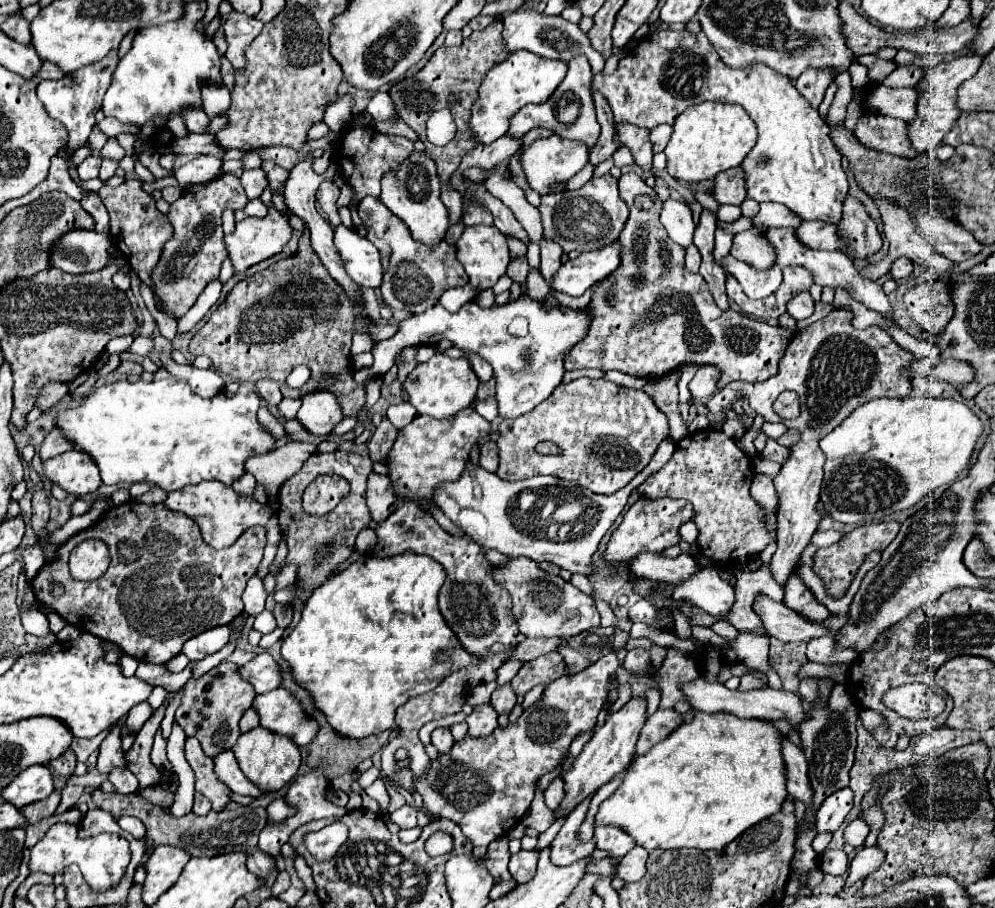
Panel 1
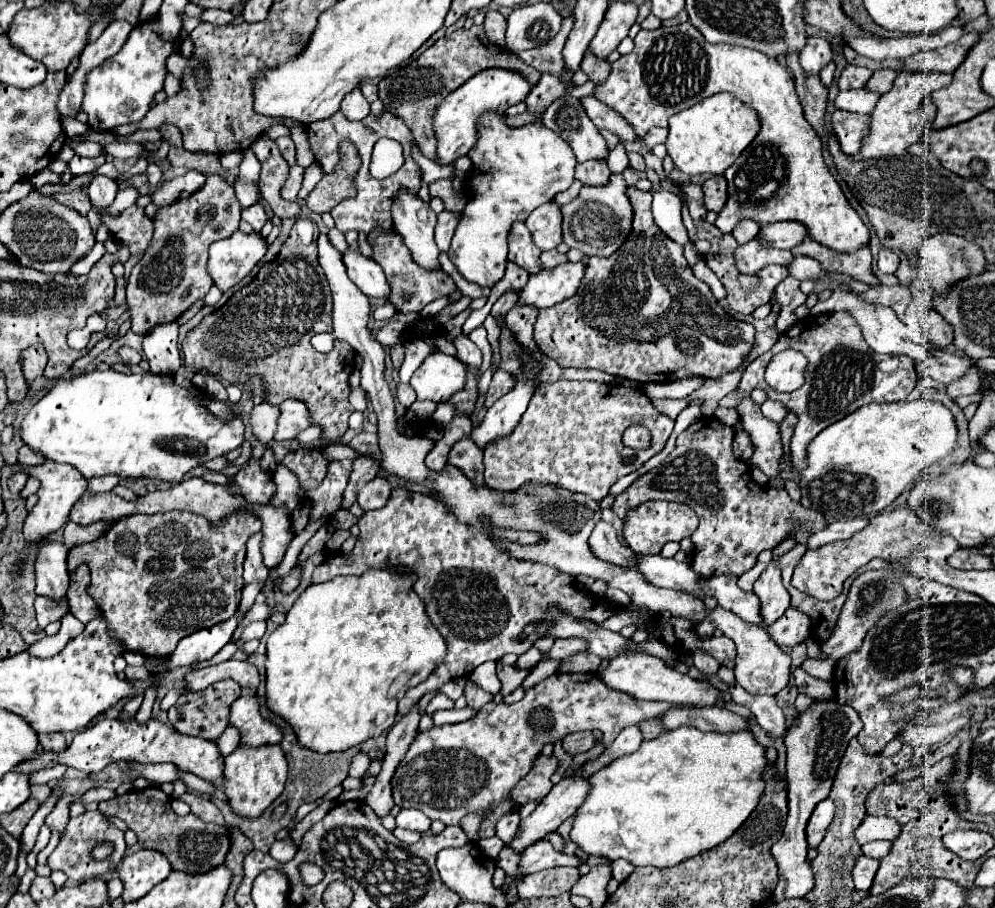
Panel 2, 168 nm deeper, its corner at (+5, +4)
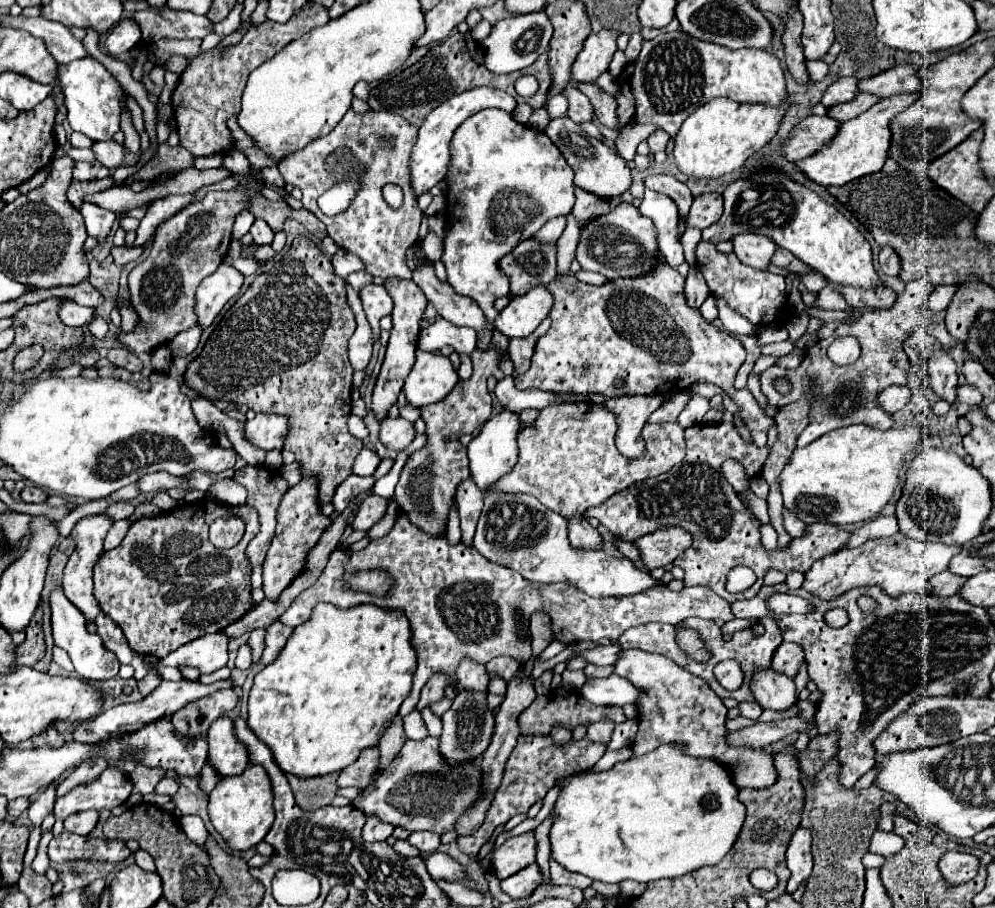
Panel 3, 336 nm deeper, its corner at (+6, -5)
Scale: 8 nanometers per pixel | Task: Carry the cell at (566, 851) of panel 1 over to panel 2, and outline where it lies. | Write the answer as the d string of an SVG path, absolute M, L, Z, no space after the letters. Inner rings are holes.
M537 841L535 845L531 845L529 849L523 851L521 863L519 863L519 869L515 875L531 875L531 873L559 867L559 865L579 867L579 863L581 863L579 857L569 857L565 853L555 851L549 841Z

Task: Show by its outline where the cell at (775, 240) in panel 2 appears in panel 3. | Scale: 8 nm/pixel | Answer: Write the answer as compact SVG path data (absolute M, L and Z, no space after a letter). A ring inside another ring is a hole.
M738 234L738 238L732 238L732 242L738 260L758 270L766 270L770 258L778 250L778 244L772 238L762 238L758 234Z

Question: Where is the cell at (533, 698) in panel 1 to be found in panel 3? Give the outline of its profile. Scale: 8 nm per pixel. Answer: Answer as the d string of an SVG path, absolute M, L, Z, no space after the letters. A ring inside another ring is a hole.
M588 664L584 668L584 674L586 678L604 678L612 672L612 666L596 666L596 664Z

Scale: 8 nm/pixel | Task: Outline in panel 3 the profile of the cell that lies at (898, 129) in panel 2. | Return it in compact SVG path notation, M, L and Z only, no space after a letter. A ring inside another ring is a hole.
M912 92L912 94L894 94L890 98L880 100L870 110L866 110L866 114L860 114L858 118L844 122L840 126L840 132L836 134L836 138L828 146L824 146L818 154L814 154L812 158L800 160L798 168L802 172L806 172L806 176L810 180L814 180L816 184L822 184L826 188L828 186L842 186L846 182L860 178L860 176L874 174L874 172L882 170L884 162L890 156L890 140L892 140L890 120L898 112L902 112L906 106L914 104L918 100L918 96L920 96L920 92Z

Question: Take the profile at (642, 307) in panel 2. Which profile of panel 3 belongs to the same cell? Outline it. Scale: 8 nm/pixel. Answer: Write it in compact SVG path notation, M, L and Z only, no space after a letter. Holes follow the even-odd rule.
M662 254L656 256L656 264L650 272L642 274L642 276L634 276L634 278L616 278L616 280L608 280L606 284L602 286L594 286L594 284L588 284L588 282L580 282L578 278L574 276L562 276L562 278L554 278L554 282L550 282L550 292L554 294L554 310L550 312L550 318L552 318L552 326L550 330L538 338L536 342L536 350L534 350L534 356L532 356L532 366L526 374L522 376L516 376L516 388L520 390L526 390L526 388L538 388L538 390L556 390L556 392L582 392L582 394L588 394L588 392L600 392L600 394L606 394L610 398L616 398L616 396L634 396L634 394L678 394L678 392L684 392L688 390L692 384L696 382L712 382L716 386L720 386L724 392L732 394L734 388L734 376L738 372L738 368L742 366L744 358L746 358L746 348L742 346L742 342L732 336L732 334L726 334L722 332L720 328L716 328L712 322L708 322L698 308L692 308L688 306L686 302L686 296L684 296L684 276L672 268ZM618 380L624 380L624 386L616 386Z

